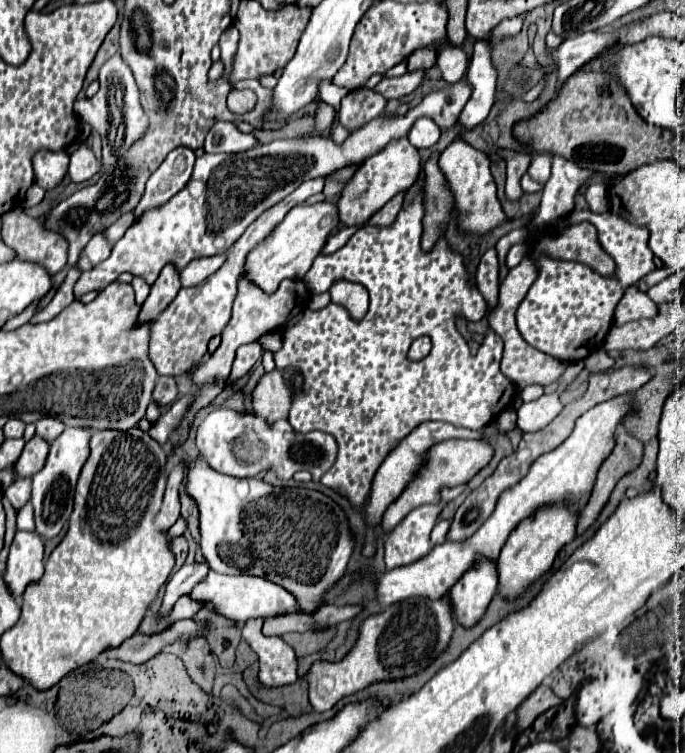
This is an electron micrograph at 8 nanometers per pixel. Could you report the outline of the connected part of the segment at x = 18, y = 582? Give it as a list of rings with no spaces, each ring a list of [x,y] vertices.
[[[17,531],[9,549],[5,581],[13,595],[21,595],[27,583],[43,575],[45,541],[35,531]]]

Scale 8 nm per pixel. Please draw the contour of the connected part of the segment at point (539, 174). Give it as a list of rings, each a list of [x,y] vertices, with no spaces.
[[[548,153],[536,154],[527,173],[536,181],[546,183],[551,176],[552,156]]]

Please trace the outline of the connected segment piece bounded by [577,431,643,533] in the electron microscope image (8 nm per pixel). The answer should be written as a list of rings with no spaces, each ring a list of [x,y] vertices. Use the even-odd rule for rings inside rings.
[[[617,431],[615,433],[615,449],[611,451],[611,455],[603,461],[599,473],[597,473],[597,481],[593,487],[593,493],[583,509],[583,515],[579,519],[579,527],[577,533],[583,533],[599,515],[599,511],[603,509],[603,505],[607,503],[615,483],[631,469],[635,469],[639,465],[643,453],[643,443],[627,433],[627,431]]]

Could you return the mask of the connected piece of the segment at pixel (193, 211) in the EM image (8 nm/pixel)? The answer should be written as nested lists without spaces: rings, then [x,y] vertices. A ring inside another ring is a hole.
[[[463,81],[451,85],[449,89],[433,91],[405,115],[383,113],[379,119],[367,123],[363,131],[355,131],[355,135],[349,135],[343,145],[335,145],[329,137],[315,135],[307,139],[273,141],[267,145],[257,145],[243,153],[205,153],[197,159],[193,177],[189,179],[185,189],[181,189],[165,205],[145,211],[143,217],[135,221],[127,229],[127,233],[113,245],[109,259],[81,275],[81,279],[75,283],[75,299],[93,289],[105,289],[125,271],[139,275],[147,279],[149,285],[153,285],[165,263],[173,263],[181,271],[191,259],[225,253],[227,247],[231,247],[231,243],[235,243],[235,239],[243,235],[251,221],[255,221],[265,209],[285,199],[291,191],[295,191],[295,187],[299,187],[299,183],[315,179],[319,175],[327,177],[335,169],[351,163],[363,163],[367,157],[379,153],[395,137],[407,137],[413,123],[421,117],[433,119],[441,129],[451,127],[465,107],[469,95],[471,85]]]

